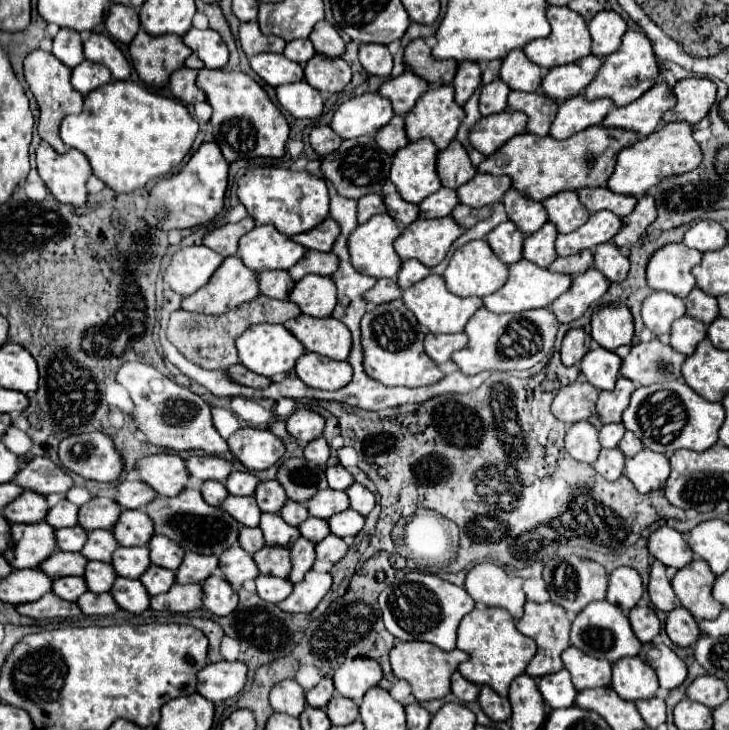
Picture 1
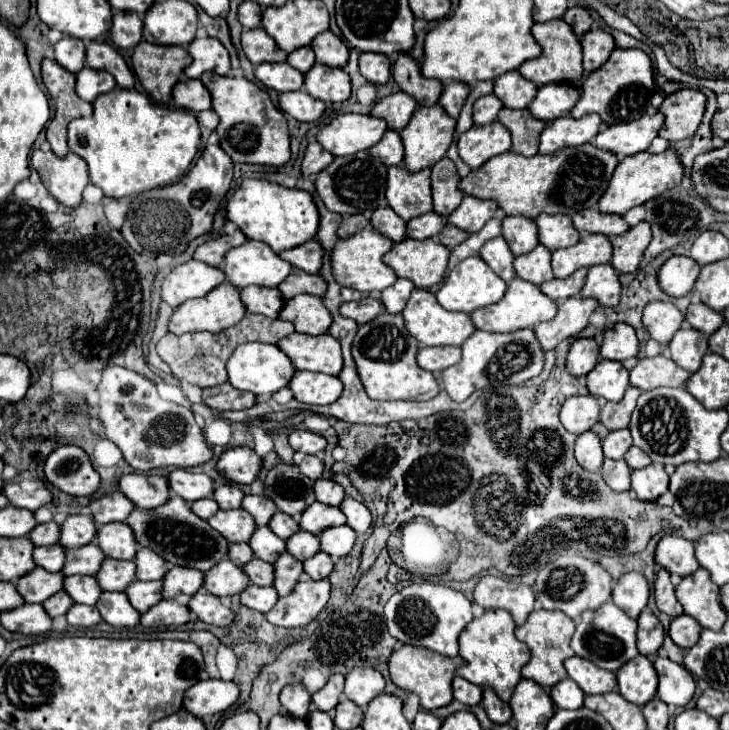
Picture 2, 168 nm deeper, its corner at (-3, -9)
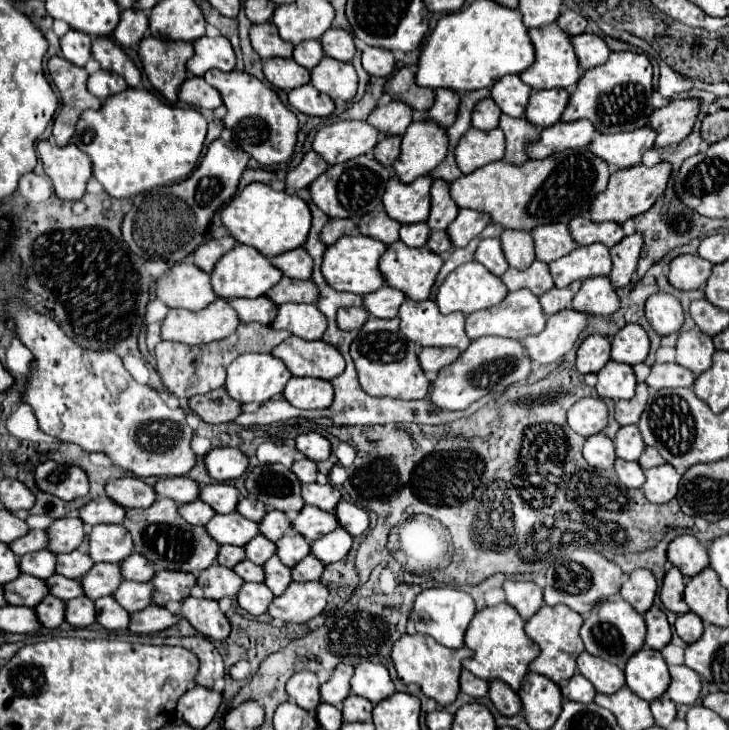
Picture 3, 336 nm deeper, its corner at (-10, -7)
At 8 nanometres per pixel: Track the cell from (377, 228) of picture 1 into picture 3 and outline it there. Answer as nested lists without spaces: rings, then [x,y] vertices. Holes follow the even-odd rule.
[[[362,233],[356,235],[346,235],[340,237],[334,245],[330,245],[324,253],[324,263],[322,263],[322,275],[326,281],[338,289],[338,291],[348,291],[348,293],[358,293],[358,295],[368,295],[380,289],[386,281],[382,279],[378,261],[384,255],[388,247],[382,245],[382,241],[374,237],[366,237]]]

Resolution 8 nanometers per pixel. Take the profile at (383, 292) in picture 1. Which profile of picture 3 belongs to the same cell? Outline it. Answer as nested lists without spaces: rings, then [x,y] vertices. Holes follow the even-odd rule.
[[[342,307],[338,311],[338,327],[344,331],[360,329],[368,319],[368,311],[364,307]]]

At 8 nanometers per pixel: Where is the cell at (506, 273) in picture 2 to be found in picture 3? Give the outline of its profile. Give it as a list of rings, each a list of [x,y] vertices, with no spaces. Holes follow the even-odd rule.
[[[482,239],[478,249],[476,249],[476,257],[474,259],[478,263],[482,263],[488,271],[492,271],[498,277],[502,277],[504,271],[508,269],[500,239]]]

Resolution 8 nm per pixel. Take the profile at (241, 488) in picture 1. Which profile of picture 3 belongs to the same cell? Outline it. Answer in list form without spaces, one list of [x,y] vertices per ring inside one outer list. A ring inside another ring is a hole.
[[[212,483],[202,487],[202,501],[206,501],[216,513],[234,513],[240,501],[240,491],[228,483]]]

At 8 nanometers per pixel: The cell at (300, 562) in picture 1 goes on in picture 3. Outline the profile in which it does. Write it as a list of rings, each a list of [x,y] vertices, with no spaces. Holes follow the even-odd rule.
[[[270,557],[270,561],[264,563],[266,571],[266,585],[274,595],[282,595],[286,587],[292,583],[292,569],[286,567],[278,557]]]

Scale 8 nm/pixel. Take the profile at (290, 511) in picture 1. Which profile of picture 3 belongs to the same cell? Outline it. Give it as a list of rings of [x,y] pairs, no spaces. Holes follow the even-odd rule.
[[[270,509],[260,523],[260,533],[266,535],[270,541],[278,541],[290,527],[292,527],[292,523],[282,511]]]

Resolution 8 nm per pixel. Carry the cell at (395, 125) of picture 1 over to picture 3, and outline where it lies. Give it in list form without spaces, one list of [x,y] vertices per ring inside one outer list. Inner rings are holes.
[[[394,135],[382,137],[374,147],[374,157],[386,167],[390,167],[398,159],[398,155],[400,155],[400,137]]]

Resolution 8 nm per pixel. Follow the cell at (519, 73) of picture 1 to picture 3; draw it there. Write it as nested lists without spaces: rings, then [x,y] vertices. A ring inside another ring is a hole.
[[[506,75],[492,87],[492,99],[510,117],[524,117],[530,93],[532,89],[518,75]]]

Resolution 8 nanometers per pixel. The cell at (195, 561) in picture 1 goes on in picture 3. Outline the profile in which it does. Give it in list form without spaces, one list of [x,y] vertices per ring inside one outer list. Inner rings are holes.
[[[164,569],[154,575],[152,583],[154,583],[154,603],[164,607],[168,601],[186,599],[190,595],[190,589],[196,585],[196,577],[192,573]]]

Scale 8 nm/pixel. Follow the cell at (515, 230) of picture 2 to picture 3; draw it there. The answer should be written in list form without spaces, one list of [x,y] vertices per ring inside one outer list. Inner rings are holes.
[[[506,229],[502,233],[500,241],[502,241],[502,249],[504,249],[504,255],[506,255],[506,261],[510,263],[510,267],[526,269],[536,259],[534,239],[532,239],[530,231]]]

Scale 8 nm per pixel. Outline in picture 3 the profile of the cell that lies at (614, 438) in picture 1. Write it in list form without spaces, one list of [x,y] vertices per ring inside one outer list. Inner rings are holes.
[[[626,425],[626,427],[618,429],[616,439],[614,439],[614,447],[616,447],[618,457],[622,457],[626,461],[638,461],[646,443],[642,441],[642,435],[638,433],[636,425]]]

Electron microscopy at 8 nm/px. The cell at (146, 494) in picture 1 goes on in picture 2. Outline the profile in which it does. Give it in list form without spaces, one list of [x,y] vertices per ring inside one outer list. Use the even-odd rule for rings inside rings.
[[[113,491],[91,501],[89,509],[95,523],[103,525],[103,523],[113,523],[113,521],[125,521],[127,515],[135,509],[135,505],[129,503],[129,499],[121,491]]]

